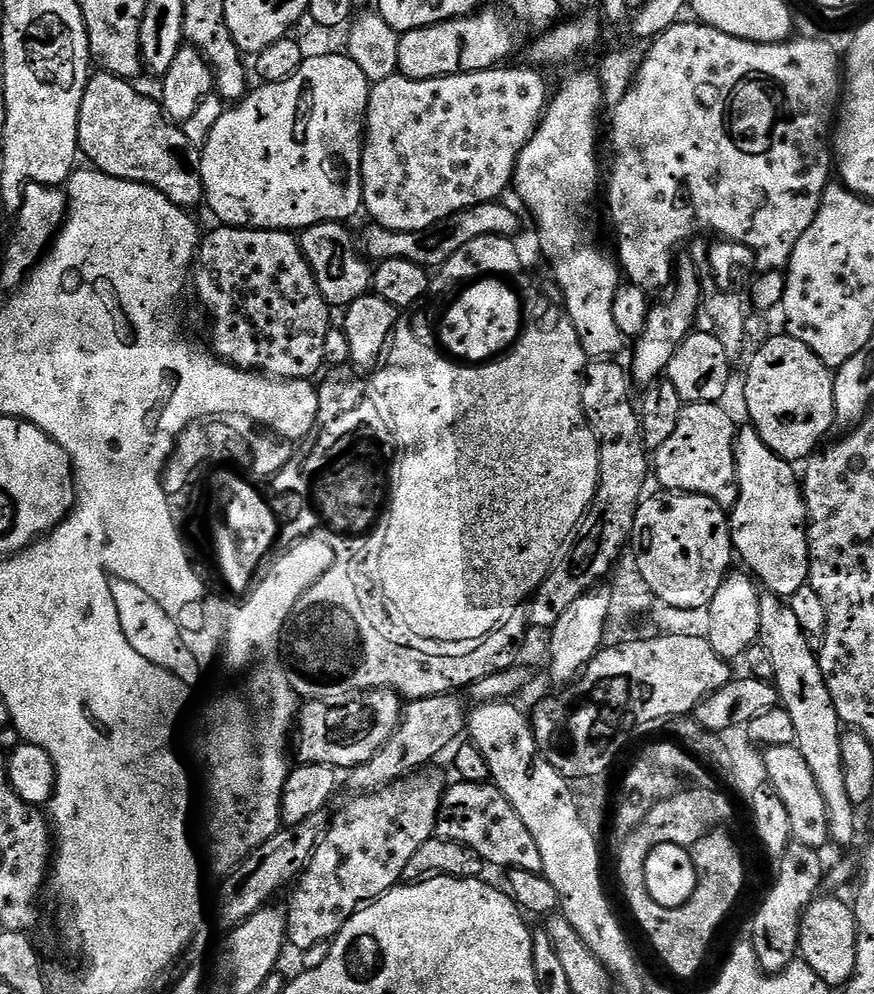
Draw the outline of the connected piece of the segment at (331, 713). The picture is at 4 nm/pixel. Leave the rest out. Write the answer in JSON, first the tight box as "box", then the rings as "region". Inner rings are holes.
{"box":[294,688,402,770],"region":[[[374,688],[371,692],[359,693],[347,702],[330,705],[321,700],[305,703],[299,709],[298,719],[294,724],[294,752],[300,755],[300,764],[331,764],[337,770],[351,770],[359,764],[366,763],[382,746],[386,746],[388,739],[400,724],[402,715],[402,698],[389,688]]]}

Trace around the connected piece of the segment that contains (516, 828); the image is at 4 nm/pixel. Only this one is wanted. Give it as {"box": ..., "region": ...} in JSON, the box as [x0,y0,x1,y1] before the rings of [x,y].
{"box":[436,782,542,873],"region":[[[456,782],[456,785],[445,791],[444,798],[440,803],[440,817],[436,820],[436,836],[441,840],[453,840],[470,850],[474,850],[484,859],[485,865],[498,866],[505,864],[505,869],[530,870],[542,873],[542,853],[538,851],[538,845],[534,843],[534,837],[530,830],[526,830],[522,818],[518,818],[518,810],[510,806],[506,794],[498,790],[491,782],[470,784]]]}

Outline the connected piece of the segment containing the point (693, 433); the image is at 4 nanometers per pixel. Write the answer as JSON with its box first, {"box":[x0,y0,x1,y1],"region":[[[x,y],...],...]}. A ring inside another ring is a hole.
{"box":[654,404,738,510],"region":[[[690,404],[680,415],[678,430],[654,454],[654,480],[669,492],[693,492],[714,498],[718,506],[731,510],[738,498],[734,446],[738,424],[720,404]]]}

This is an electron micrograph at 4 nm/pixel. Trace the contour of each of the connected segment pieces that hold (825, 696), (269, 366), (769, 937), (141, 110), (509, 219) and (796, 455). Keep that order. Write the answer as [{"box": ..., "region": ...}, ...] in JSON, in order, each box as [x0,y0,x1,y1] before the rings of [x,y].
[{"box":[758,599,858,844],"region":[[[761,599],[758,643],[764,647],[766,654],[770,654],[770,666],[774,666],[772,680],[780,696],[780,704],[794,721],[795,747],[800,749],[802,758],[806,758],[806,766],[810,766],[810,774],[814,774],[818,790],[822,790],[831,843],[852,844],[856,840],[858,808],[850,802],[850,794],[846,794],[846,774],[842,770],[840,745],[842,725],[834,710],[830,690],[826,690],[817,653],[812,651],[806,638],[802,638],[802,626],[798,622],[798,617],[783,599]]]},{"box":[190,226,333,380],"region":[[[227,226],[205,231],[192,261],[190,284],[196,287],[200,304],[212,319],[211,351],[225,364],[275,376],[278,380],[312,380],[321,375],[326,364],[326,334],[333,323],[333,313],[326,298],[322,298],[322,290],[318,290],[318,282],[314,282],[299,239],[291,231]]]},{"box":[750,842,826,974],"region":[[[793,842],[788,845],[786,854],[779,857],[780,873],[752,920],[750,943],[763,972],[775,974],[797,959],[800,950],[800,919],[804,916],[805,908],[821,891],[820,883],[823,885],[826,880],[826,863],[820,855],[815,848]]]},{"box":[78,70,205,210],"region":[[[103,70],[97,71],[96,73],[89,75],[88,85],[86,90],[82,94],[82,106],[80,107],[80,113],[78,114],[78,142],[80,143],[79,151],[82,153],[83,159],[84,156],[89,165],[95,168],[97,172],[105,172],[110,174],[114,178],[122,178],[123,180],[133,180],[139,184],[145,184],[150,186],[154,190],[158,190],[162,194],[166,194],[166,198],[170,198],[170,202],[174,202],[180,208],[186,208],[189,210],[196,210],[196,207],[203,205],[205,203],[204,199],[204,183],[200,177],[200,166],[197,160],[197,157],[194,155],[194,146],[186,138],[183,127],[178,124],[172,123],[164,114],[163,108],[160,107],[159,103],[155,99],[152,100],[148,96],[143,96],[138,89],[135,88],[135,83],[129,82],[123,76],[116,76],[112,72],[106,72]]]},{"box":[358,202,520,270],"region":[[[504,202],[479,204],[473,208],[467,208],[461,212],[455,212],[450,218],[430,226],[426,230],[417,232],[395,232],[386,230],[381,224],[369,223],[364,233],[359,233],[358,244],[365,257],[369,261],[379,262],[390,258],[402,258],[415,264],[421,264],[424,268],[435,270],[454,254],[466,242],[474,242],[479,236],[506,236],[515,237],[520,228],[520,220],[504,205]]]},{"box":[744,334,837,462],"region":[[[787,334],[769,335],[763,344],[755,349],[752,361],[748,364],[748,377],[744,380],[744,404],[748,407],[751,427],[778,454],[789,462],[807,461],[813,452],[821,447],[820,439],[837,423],[834,406],[833,369],[827,368],[816,355],[802,342]]]}]

